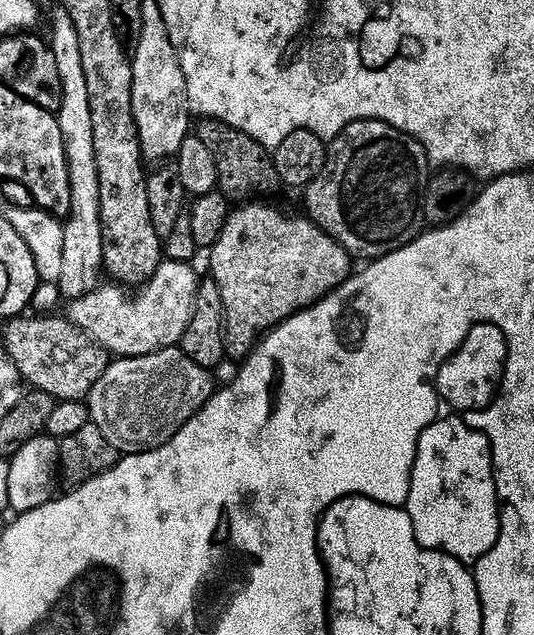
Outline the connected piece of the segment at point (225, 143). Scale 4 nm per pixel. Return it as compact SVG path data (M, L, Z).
M209 119L197 126L196 136L202 140L204 147L212 151L212 159L216 159L218 172L218 189L234 203L250 203L255 199L266 199L269 193L280 189L278 172L274 166L271 150L266 149L256 139L244 135L244 131L236 131L236 127L228 127L223 121Z

